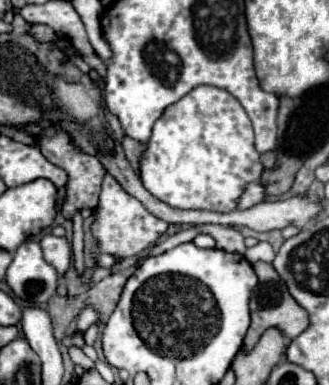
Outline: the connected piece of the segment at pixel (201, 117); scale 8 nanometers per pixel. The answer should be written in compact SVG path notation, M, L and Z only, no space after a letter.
M198 86L166 108L154 124L152 138L140 162L144 188L158 200L182 210L236 210L242 188L258 182L260 176L262 162L254 148L248 114L230 92L214 86Z

